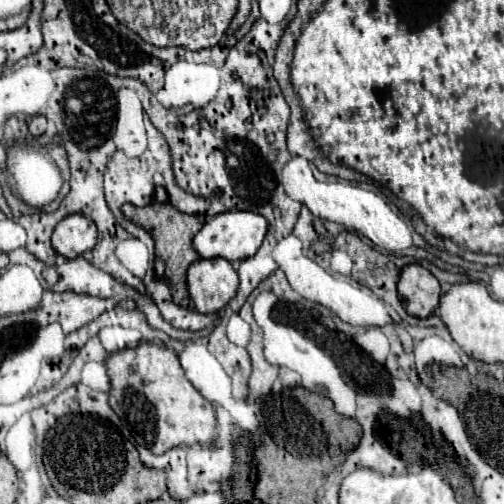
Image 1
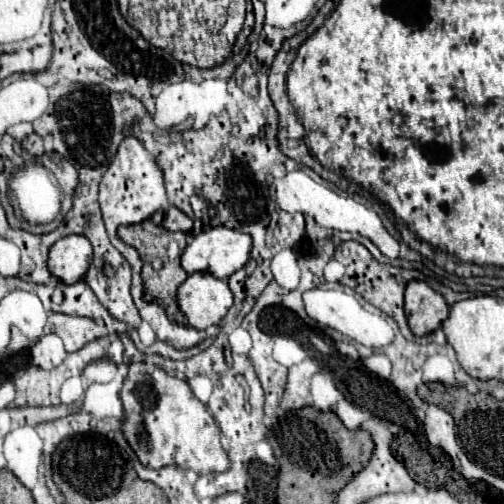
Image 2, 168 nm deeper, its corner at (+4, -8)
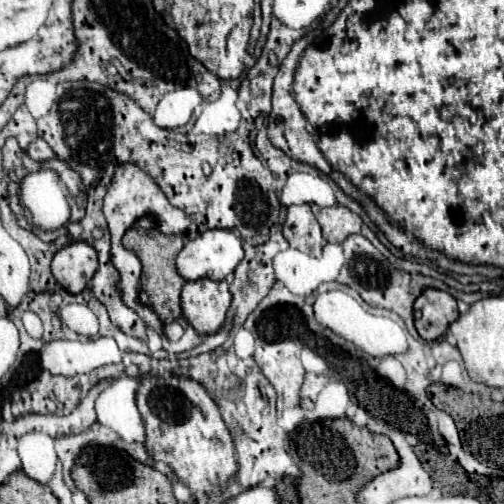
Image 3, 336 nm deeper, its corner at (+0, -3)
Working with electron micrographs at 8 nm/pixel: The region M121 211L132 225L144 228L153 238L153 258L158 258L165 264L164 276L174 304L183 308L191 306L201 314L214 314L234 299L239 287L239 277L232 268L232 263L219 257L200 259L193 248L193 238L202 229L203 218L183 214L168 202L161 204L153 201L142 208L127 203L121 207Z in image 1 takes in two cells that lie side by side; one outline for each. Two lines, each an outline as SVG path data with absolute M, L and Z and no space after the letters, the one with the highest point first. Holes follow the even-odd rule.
M153 201L142 208L127 203L121 207L121 211L132 225L144 228L153 238L155 248L153 258L158 258L165 264L164 276L174 304L183 308L192 306L187 290L187 270L191 264L200 259L200 255L193 248L193 238L202 229L203 218L198 217L198 215L183 214L168 202L161 204Z
M224 258L198 259L187 270L187 290L192 308L201 314L214 314L234 299L239 277Z

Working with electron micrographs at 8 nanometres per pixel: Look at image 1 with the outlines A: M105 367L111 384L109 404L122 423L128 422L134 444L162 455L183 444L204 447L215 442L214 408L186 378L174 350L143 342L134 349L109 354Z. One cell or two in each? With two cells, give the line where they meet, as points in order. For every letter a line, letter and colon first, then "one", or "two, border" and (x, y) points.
A: one

